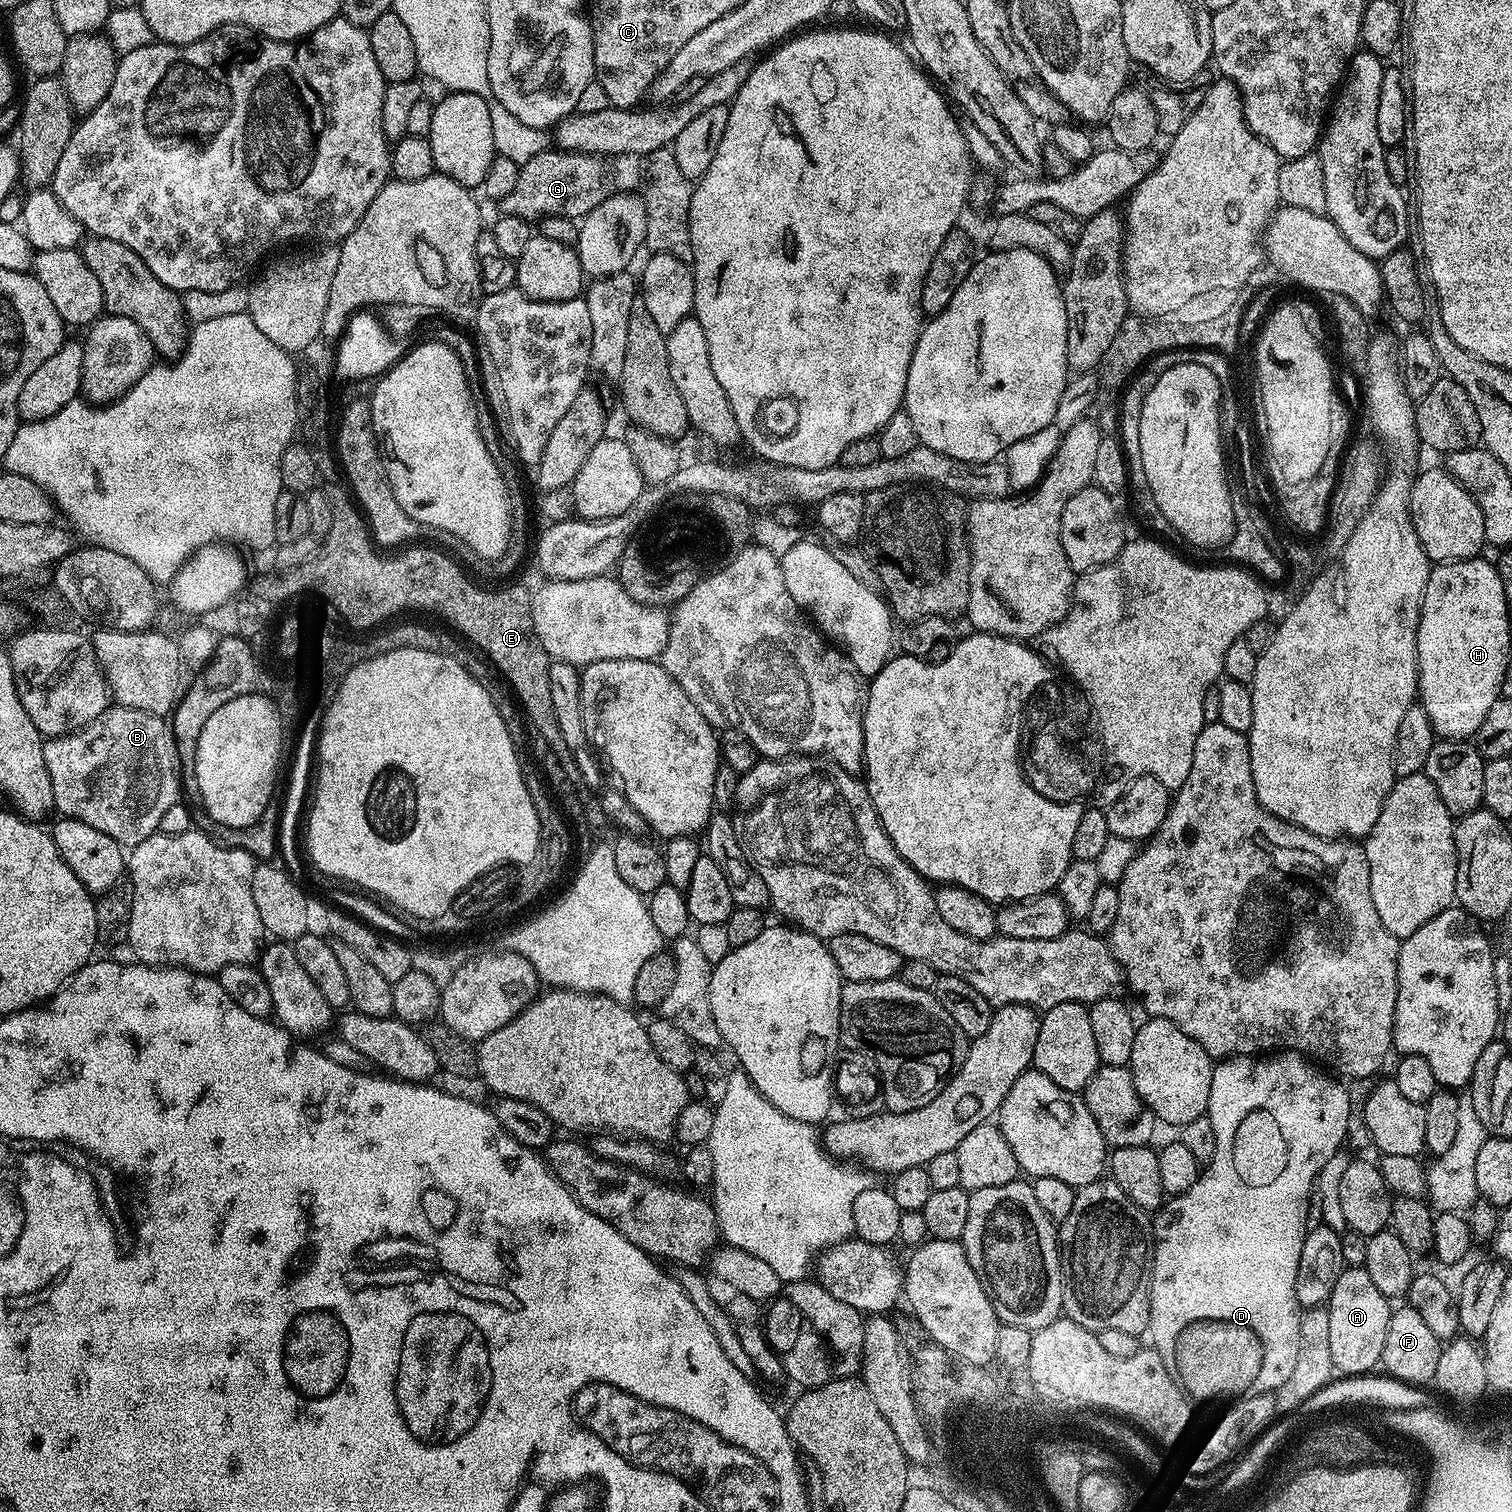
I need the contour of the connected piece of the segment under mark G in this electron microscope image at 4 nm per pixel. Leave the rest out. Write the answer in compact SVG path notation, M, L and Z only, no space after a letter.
M549 150L542 154L534 154L530 162L520 165L520 177L514 185L514 191L506 194L502 208L509 216L517 216L529 222L539 221L541 217L560 215L571 218L582 218L598 206L598 202L606 202L606 198L614 191L612 172L601 157L583 150Z

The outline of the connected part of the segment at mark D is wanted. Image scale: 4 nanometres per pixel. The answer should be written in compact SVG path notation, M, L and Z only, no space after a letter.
M1280 1050L1275 1054L1230 1056L1221 1059L1212 1069L1210 1102L1206 1115L1210 1118L1210 1126L1214 1126L1218 1150L1214 1150L1214 1158L1201 1171L1194 1186L1190 1186L1190 1190L1186 1190L1181 1196L1171 1197L1154 1216L1152 1289L1148 1323L1148 1332L1150 1337L1152 1336L1150 1344L1162 1358L1166 1370L1193 1401L1224 1400L1227 1396L1243 1397L1255 1384L1265 1384L1268 1389L1280 1390L1288 1383L1290 1374L1294 1371L1298 1359L1298 1330L1302 1315L1296 1303L1296 1279L1298 1258L1302 1258L1302 1242L1310 1227L1308 1199L1313 1199L1316 1178L1322 1166L1326 1166L1326 1162L1330 1162L1330 1158L1334 1158L1334 1154L1341 1151L1342 1145L1347 1141L1349 1127L1354 1120L1352 1100L1348 1097L1347 1090L1339 1083L1343 1084L1327 1071L1317 1067L1308 1057L1287 1050Z

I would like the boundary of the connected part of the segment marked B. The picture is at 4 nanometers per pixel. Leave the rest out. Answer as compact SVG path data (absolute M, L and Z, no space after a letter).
M110 706L94 722L69 736L45 739L44 757L54 786L55 811L61 817L86 822L102 834L110 834L121 846L131 846L160 831L162 814L181 799L181 772L174 746L172 725L163 716L146 714L140 708Z

